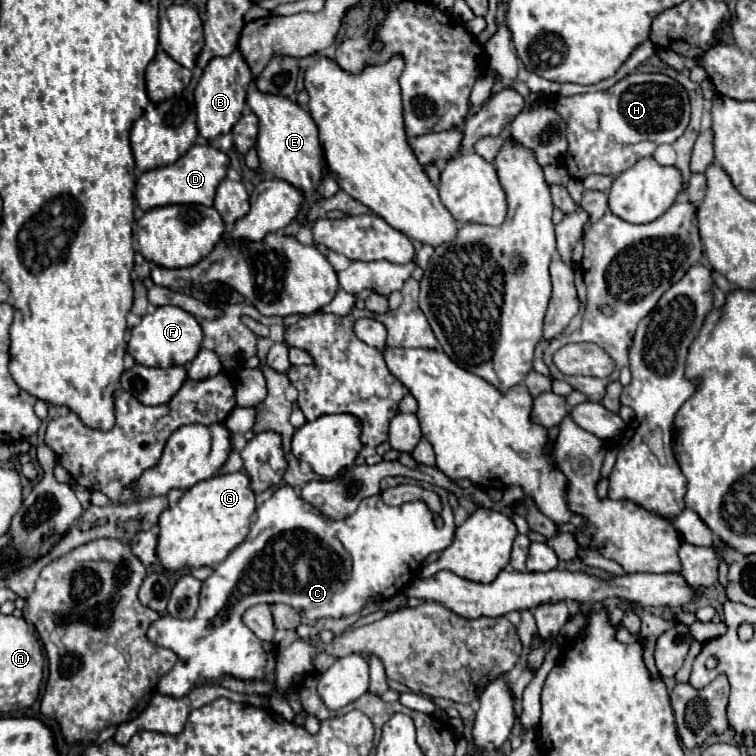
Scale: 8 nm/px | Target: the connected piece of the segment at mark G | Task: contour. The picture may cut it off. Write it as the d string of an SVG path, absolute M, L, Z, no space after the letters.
M245 471L219 473L211 479L195 483L179 499L175 507L169 507L159 517L159 547L157 555L167 571L179 571L181 567L203 567L221 563L229 551L245 541L251 517L255 513L255 493L249 487L249 475Z

